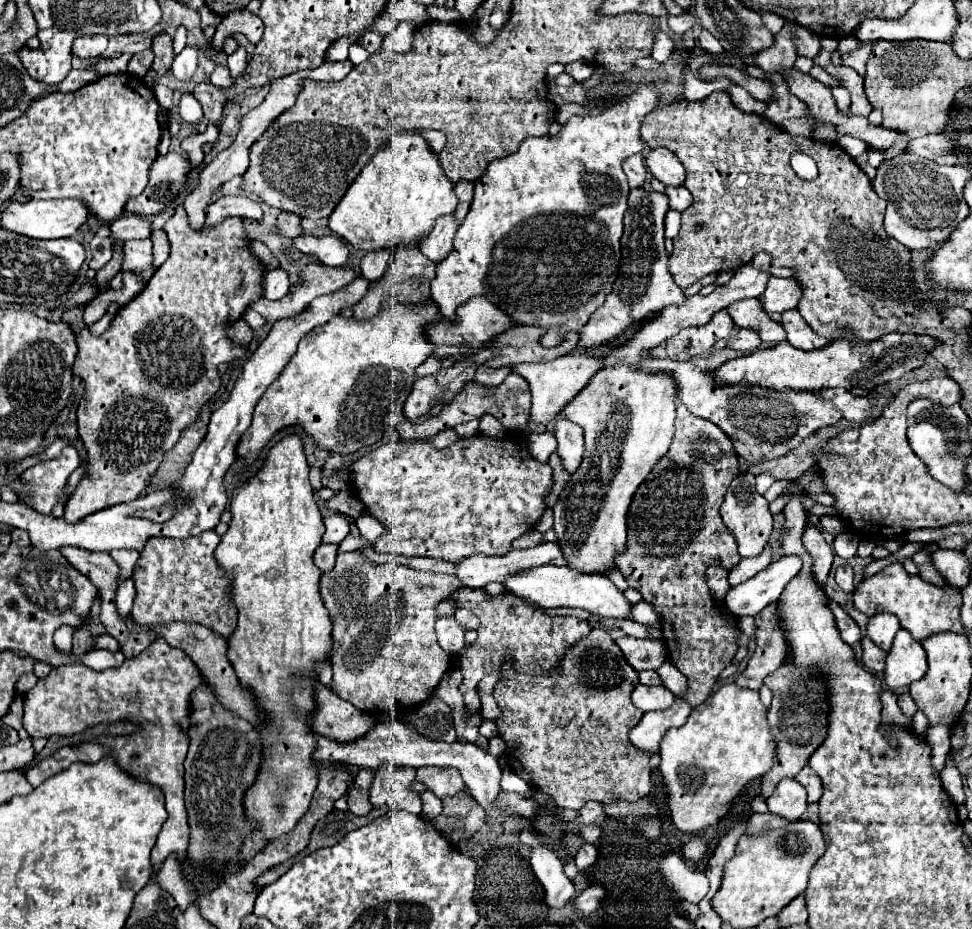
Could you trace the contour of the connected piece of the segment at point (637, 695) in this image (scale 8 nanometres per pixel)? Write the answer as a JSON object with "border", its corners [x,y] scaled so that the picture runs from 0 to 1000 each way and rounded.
{"border":[[[655,737],[651,742],[651,759],[659,765],[676,765],[676,763],[688,763],[694,755],[694,748],[684,740],[666,740]]]}

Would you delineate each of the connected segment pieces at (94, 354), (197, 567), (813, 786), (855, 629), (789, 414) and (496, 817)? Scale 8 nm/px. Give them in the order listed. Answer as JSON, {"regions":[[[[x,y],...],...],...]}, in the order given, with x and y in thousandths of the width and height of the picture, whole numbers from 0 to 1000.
{"regions":[[[[184,221],[168,249],[174,255],[176,272],[149,311],[122,333],[114,352],[104,363],[96,363],[92,354],[79,358],[81,380],[75,402],[90,410],[87,429],[79,440],[79,455],[81,470],[87,475],[92,488],[92,505],[75,529],[75,537],[67,544],[69,563],[79,563],[79,559],[96,550],[141,537],[155,520],[168,490],[184,475],[186,464],[203,451],[207,436],[223,423],[227,414],[223,393],[254,380],[252,374],[242,374],[231,361],[231,352],[248,343],[252,330],[271,320],[273,285],[254,270],[256,255],[250,251],[250,236],[236,234],[219,244],[199,247],[190,223]]],[[[211,572],[203,578],[192,578],[192,580],[153,580],[137,615],[137,625],[141,636],[139,651],[135,658],[137,668],[151,671],[153,675],[157,671],[178,671],[178,668],[205,671],[215,675],[219,681],[227,684],[229,688],[236,688],[236,684],[242,679],[242,653],[231,643],[236,628],[231,625],[229,615],[223,610],[219,600],[219,593],[225,587],[225,582],[227,578],[221,572]]],[[[826,826],[822,832],[820,832],[820,843],[824,843],[828,849],[830,849],[830,862],[836,864],[836,862],[843,862],[845,858],[845,839],[832,828],[832,826]]],[[[855,647],[855,658],[857,658],[857,662],[859,662],[859,668],[861,668],[861,677],[863,677],[863,681],[865,681],[865,688],[871,692],[871,694],[882,694],[884,690],[886,690],[886,677],[884,677],[884,673],[861,651],[861,649],[857,649]]],[[[670,386],[664,389],[662,397],[690,399],[697,408],[699,429],[707,436],[707,440],[713,447],[742,460],[746,468],[754,473],[758,492],[764,492],[771,498],[783,498],[789,494],[806,492],[845,460],[859,457],[865,451],[865,445],[857,436],[841,429],[832,421],[797,421],[797,419],[785,419],[766,412],[736,417],[729,402],[717,397],[709,389]]],[[[402,776],[402,778],[388,778],[378,791],[367,795],[367,800],[343,800],[341,795],[334,795],[332,791],[324,789],[322,791],[326,798],[326,804],[322,808],[322,817],[326,821],[341,821],[341,819],[353,819],[357,823],[367,823],[371,828],[386,828],[392,821],[406,821],[415,826],[437,826],[437,823],[450,823],[450,826],[468,826],[474,830],[474,836],[485,854],[485,858],[499,871],[501,886],[503,888],[520,888],[524,884],[536,882],[532,873],[520,873],[509,867],[509,860],[513,856],[513,836],[515,828],[511,821],[511,815],[505,811],[493,806],[487,800],[458,800],[458,798],[443,798],[439,793],[429,791],[421,780],[413,776]]]]}

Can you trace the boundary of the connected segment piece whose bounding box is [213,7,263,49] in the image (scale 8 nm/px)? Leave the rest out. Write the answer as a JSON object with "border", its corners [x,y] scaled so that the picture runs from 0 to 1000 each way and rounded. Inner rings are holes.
{"border":[[[254,8],[250,10],[244,10],[240,14],[236,14],[225,27],[223,27],[223,36],[221,36],[221,42],[219,42],[219,48],[221,53],[227,53],[229,51],[229,42],[238,36],[250,36],[254,38],[254,42],[258,46],[264,46],[269,40],[271,40],[271,25],[269,20],[258,14]]]}

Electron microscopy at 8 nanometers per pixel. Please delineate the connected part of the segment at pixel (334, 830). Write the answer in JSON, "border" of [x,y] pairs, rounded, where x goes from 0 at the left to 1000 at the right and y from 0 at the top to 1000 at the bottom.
{"border":[[[345,871],[324,888],[324,892],[320,897],[320,907],[310,916],[310,920],[316,922],[318,918],[322,918],[322,916],[326,916],[330,912],[343,912],[357,897],[361,897],[363,892],[369,892],[369,890],[373,890],[378,886],[380,886],[380,877],[367,879],[361,873],[347,873]]]}

